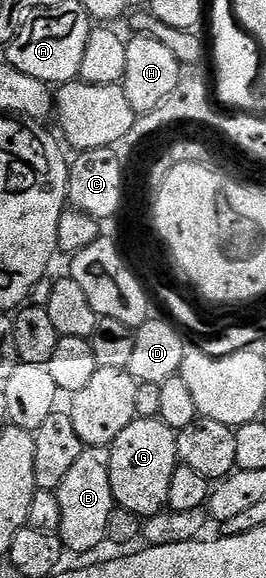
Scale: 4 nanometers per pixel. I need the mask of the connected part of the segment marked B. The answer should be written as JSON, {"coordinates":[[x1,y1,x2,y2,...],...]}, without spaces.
{"coordinates":[[88,446,79,454,75,466,67,478,57,488,59,511,63,522,59,522,61,543,72,552,93,552,107,540,107,522,111,522,114,510,111,494,111,454,108,448,90,448]]}

